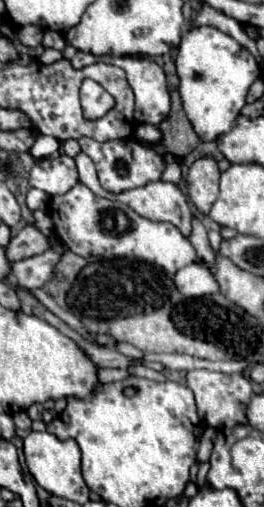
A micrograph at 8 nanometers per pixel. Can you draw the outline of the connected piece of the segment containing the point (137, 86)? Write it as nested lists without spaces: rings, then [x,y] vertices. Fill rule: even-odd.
[[[77,52],[71,60],[73,68],[83,68],[95,62],[107,62],[113,66],[119,66],[125,70],[129,86],[135,92],[135,120],[139,124],[161,124],[169,110],[171,110],[171,100],[169,100],[169,90],[167,90],[167,80],[165,80],[165,72],[159,64],[147,60],[147,58],[135,58],[135,56],[95,56],[89,52]]]

